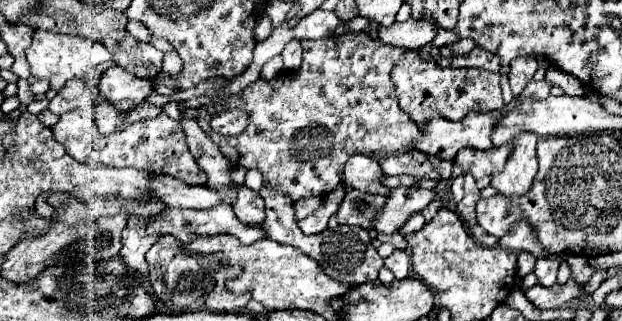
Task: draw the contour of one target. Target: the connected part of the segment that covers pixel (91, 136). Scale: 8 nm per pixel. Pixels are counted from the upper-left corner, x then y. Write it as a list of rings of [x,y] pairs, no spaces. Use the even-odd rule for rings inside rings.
[[[72,110],[60,116],[60,120],[52,126],[54,138],[66,146],[68,154],[78,162],[102,162],[108,166],[130,166],[138,170],[150,170],[150,172],[162,172],[172,178],[182,180],[184,184],[192,186],[206,186],[206,174],[200,166],[196,166],[194,156],[190,154],[186,146],[186,136],[182,132],[180,120],[172,120],[164,112],[156,118],[140,120],[136,124],[130,124],[126,130],[112,132],[108,136],[100,134],[98,124],[94,120],[94,114],[88,110]]]

